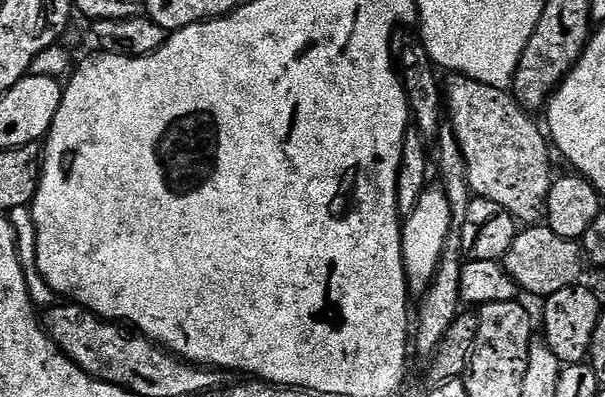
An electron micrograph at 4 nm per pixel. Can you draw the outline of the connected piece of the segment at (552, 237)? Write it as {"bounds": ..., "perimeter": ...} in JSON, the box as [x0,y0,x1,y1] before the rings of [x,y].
{"bounds":[504,226,584,298],"perimeter":[[[526,226],[512,242],[504,263],[523,293],[545,298],[556,294],[556,290],[575,287],[581,281],[578,279],[582,276],[584,257],[579,241],[560,238],[560,234],[545,226]]]}

